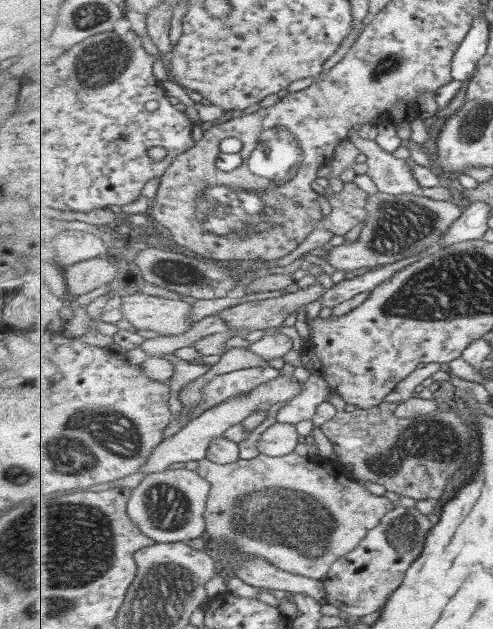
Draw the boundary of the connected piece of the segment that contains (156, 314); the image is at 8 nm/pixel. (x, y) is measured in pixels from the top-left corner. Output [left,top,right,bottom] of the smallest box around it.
[124,292,193,336]

